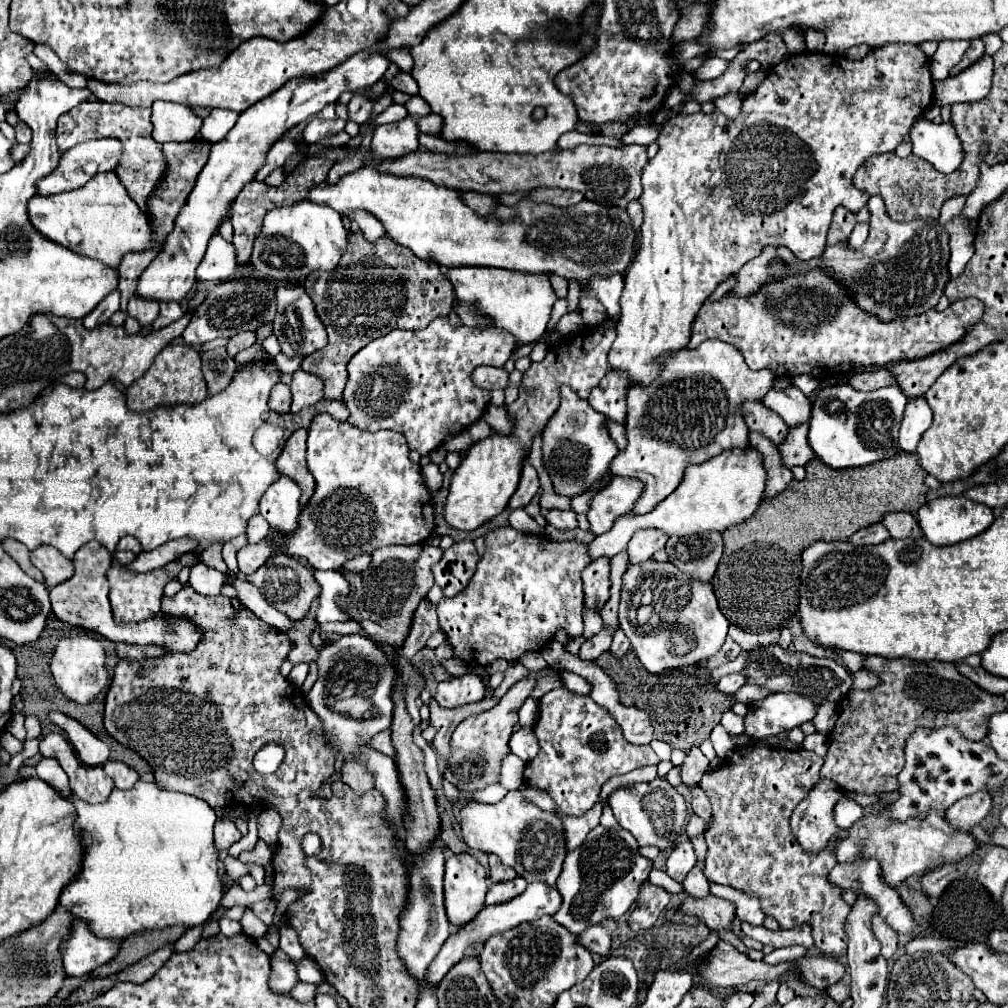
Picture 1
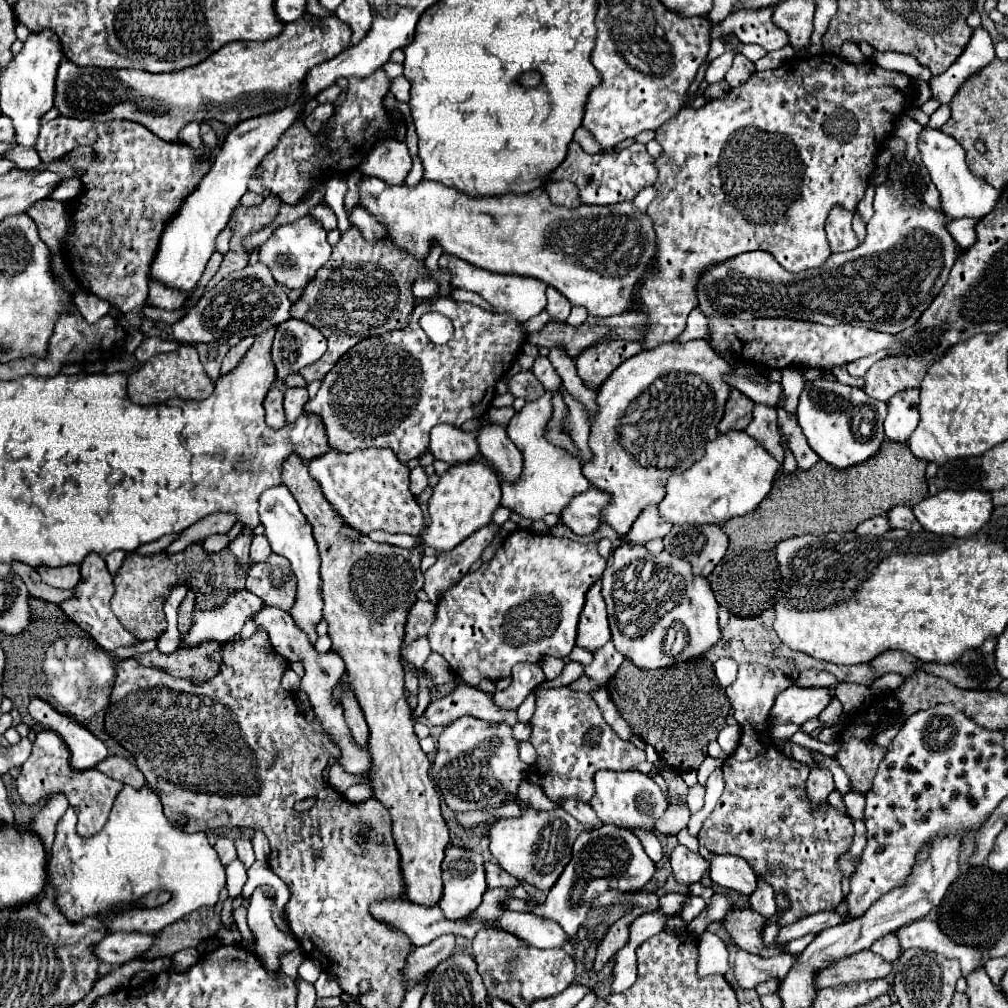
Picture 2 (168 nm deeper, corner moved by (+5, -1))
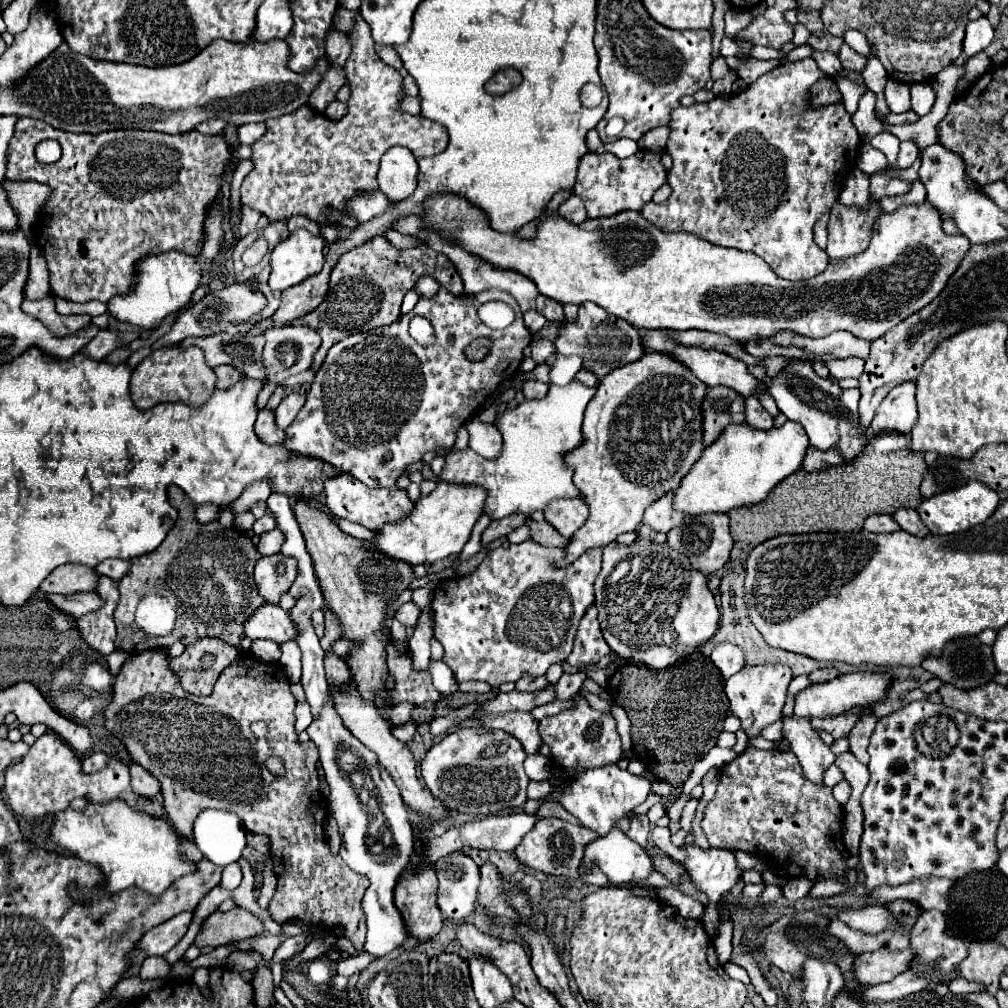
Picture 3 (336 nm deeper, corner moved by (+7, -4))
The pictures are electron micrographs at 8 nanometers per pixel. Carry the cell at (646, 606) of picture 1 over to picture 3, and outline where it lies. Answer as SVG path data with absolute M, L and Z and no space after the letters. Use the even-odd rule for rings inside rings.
M641 536L629 546L611 542L603 548L603 568L595 580L595 606L599 610L601 632L611 652L655 670L669 668L679 658L687 656L687 652L709 642L719 620L719 610L711 590L707 588L705 574L695 570L687 556L671 550L667 544L653 544Z

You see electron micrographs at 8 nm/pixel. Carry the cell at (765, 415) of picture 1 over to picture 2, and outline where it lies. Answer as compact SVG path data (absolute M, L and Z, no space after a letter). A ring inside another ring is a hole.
M733 389L733 393L729 395L727 401L727 409L725 415L721 419L721 433L727 431L745 431L745 427L749 425L749 421L753 419L753 401L749 401L749 397L745 397L741 391Z

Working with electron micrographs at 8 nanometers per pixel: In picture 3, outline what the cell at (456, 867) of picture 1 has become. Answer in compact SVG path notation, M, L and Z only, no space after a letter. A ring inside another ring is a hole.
M451 852L435 864L437 886L437 906L445 918L455 922L465 920L475 910L477 888L479 888L479 868L463 852Z

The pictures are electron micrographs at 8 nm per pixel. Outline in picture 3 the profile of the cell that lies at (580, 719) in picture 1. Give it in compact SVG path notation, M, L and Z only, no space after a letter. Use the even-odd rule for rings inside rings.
M575 696L577 706L573 710L563 710L555 716L547 716L539 724L539 734L543 742L551 748L553 760L569 772L583 772L587 768L615 764L621 758L621 738L617 734L617 722L611 714L593 710L581 696Z

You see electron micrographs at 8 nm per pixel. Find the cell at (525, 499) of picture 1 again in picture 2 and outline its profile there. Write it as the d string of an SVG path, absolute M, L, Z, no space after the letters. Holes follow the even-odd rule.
M485 423L479 437L479 451L485 461L489 461L505 481L515 483L521 477L523 455L507 437L507 431L501 425Z

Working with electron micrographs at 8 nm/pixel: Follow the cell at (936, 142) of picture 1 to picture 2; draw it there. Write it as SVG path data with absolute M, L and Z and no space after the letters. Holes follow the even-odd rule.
M925 127L919 133L917 149L921 153L921 161L927 167L933 185L941 193L941 207L943 207L943 213L949 219L959 219L959 217L981 219L983 215L987 215L987 213L993 211L993 207L995 207L1001 191L997 191L987 181L981 181L979 177L975 177L969 171L969 167L965 163L965 149L953 137L949 137L941 129L929 129L929 127Z

